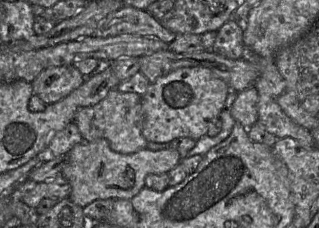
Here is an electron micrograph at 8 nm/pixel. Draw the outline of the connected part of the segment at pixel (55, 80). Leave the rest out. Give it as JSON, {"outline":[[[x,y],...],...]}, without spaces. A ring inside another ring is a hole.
{"outline":[[[73,65],[44,69],[31,82],[33,94],[46,105],[60,101],[80,87],[86,77]]]}

